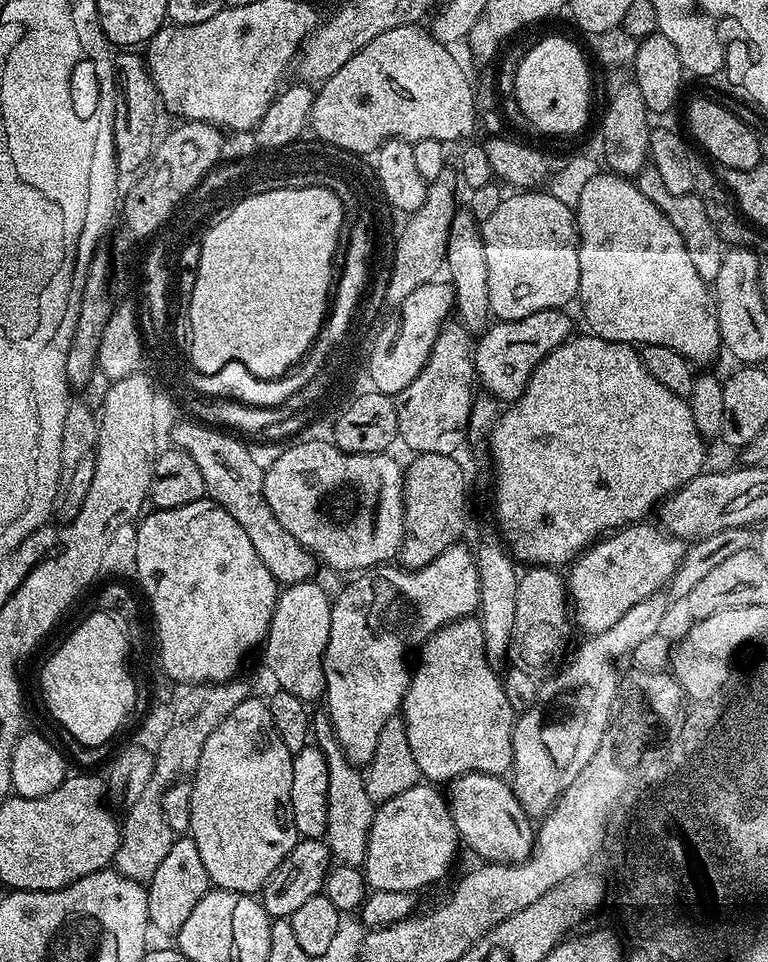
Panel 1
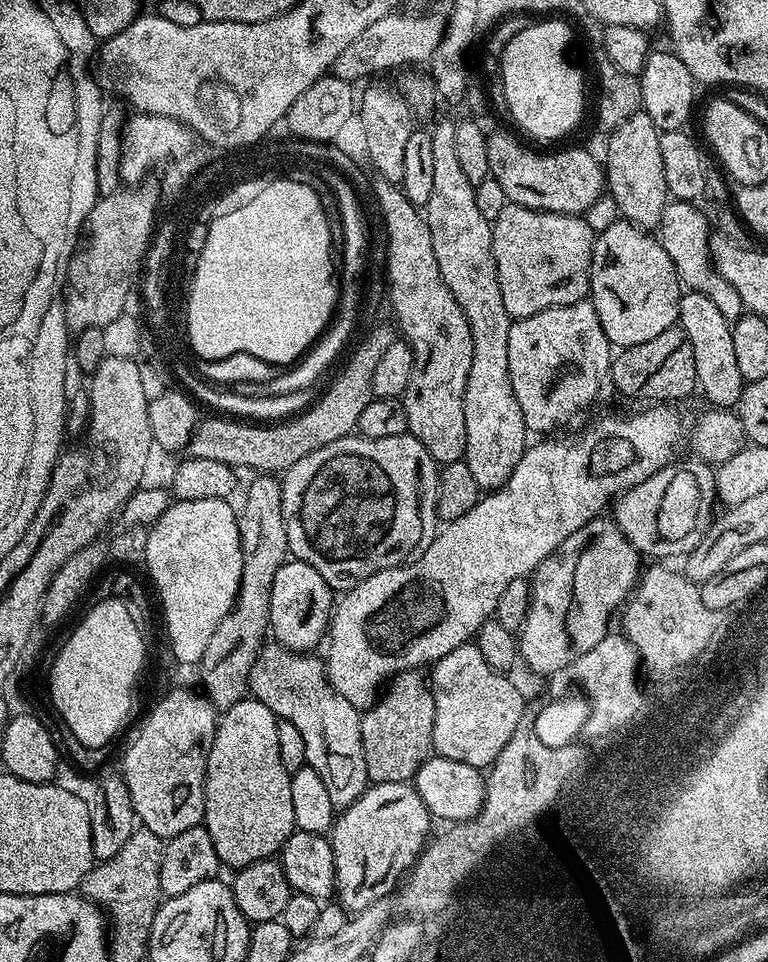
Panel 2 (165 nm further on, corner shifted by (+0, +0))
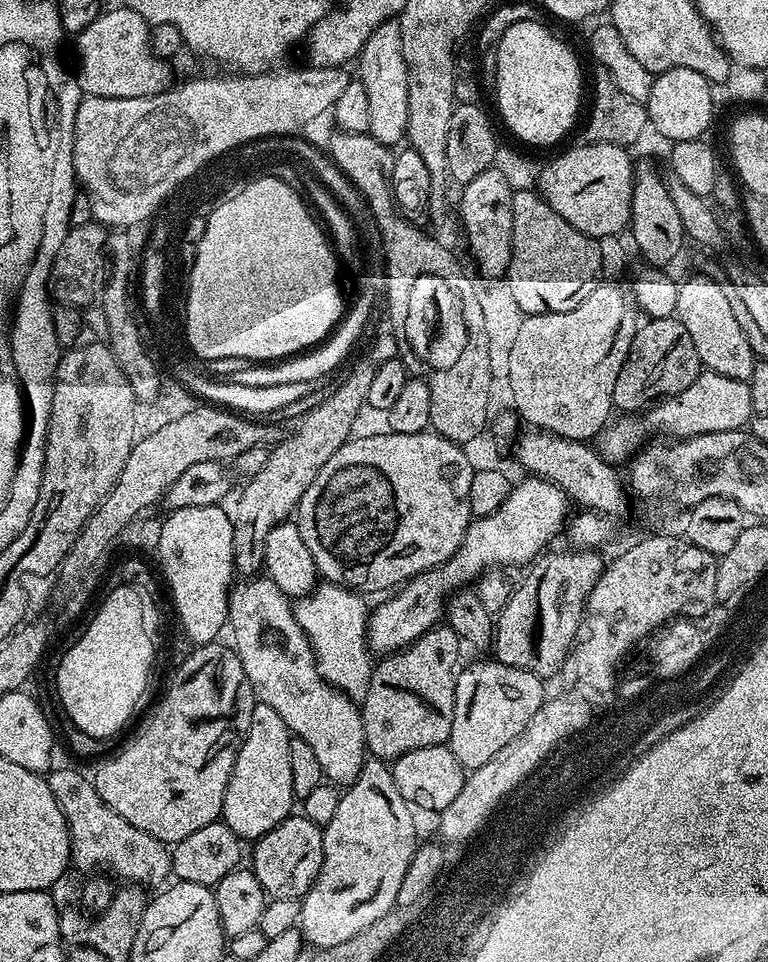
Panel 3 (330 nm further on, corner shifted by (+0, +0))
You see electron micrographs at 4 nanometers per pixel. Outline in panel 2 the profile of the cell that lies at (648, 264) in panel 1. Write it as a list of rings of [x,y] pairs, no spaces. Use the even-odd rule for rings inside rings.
[[[616,218],[613,224],[599,229],[592,245],[592,286],[590,299],[594,310],[598,310],[598,322],[606,330],[608,341],[617,349],[638,346],[638,342],[650,342],[650,338],[662,334],[662,330],[673,327],[680,319],[680,297],[682,285],[676,276],[674,262],[670,262],[660,241],[645,229]]]

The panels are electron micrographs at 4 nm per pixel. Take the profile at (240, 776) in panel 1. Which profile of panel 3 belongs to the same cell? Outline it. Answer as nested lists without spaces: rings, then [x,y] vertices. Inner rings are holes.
[[[257,703],[252,709],[252,720],[236,752],[234,770],[224,795],[222,823],[230,826],[241,841],[255,842],[278,826],[287,816],[293,815],[294,797],[290,782],[290,742],[286,722],[278,718],[270,706]]]

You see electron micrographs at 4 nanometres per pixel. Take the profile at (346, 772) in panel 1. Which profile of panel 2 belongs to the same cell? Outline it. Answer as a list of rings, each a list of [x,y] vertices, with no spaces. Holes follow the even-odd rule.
[[[272,642],[265,647],[248,675],[248,690],[255,699],[260,700],[276,717],[286,722],[294,722],[294,727],[302,733],[302,742],[306,745],[307,767],[318,770],[318,778],[326,782],[330,793],[330,802],[337,810],[351,806],[354,801],[369,787],[370,781],[366,770],[366,758],[362,746],[362,726],[360,725],[361,709],[355,708],[328,681],[326,664],[316,654],[291,652],[281,644]]]

